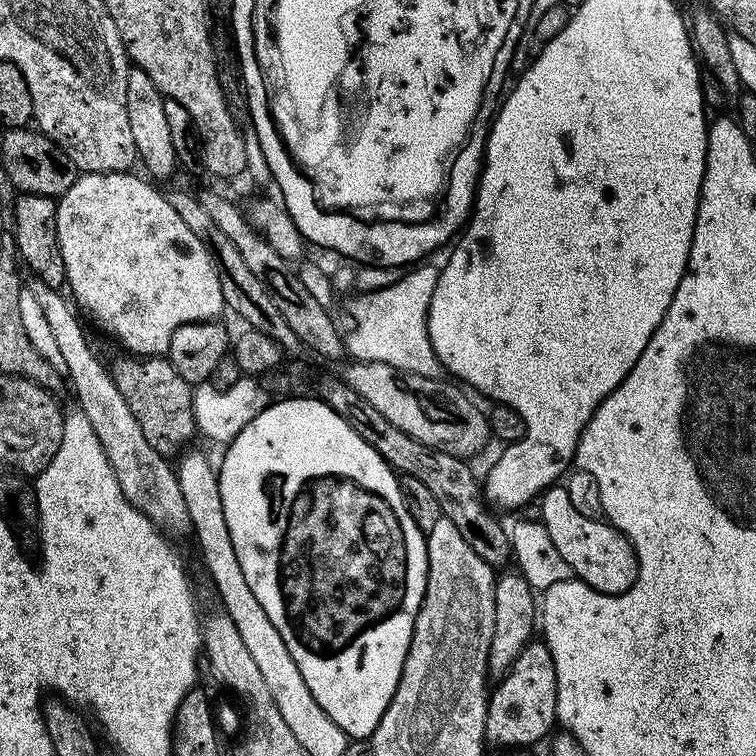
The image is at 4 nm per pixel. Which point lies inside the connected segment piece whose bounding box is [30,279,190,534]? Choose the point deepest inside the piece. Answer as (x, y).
(150, 484)

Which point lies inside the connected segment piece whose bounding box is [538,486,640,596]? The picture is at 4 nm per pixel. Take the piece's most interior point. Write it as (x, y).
(599, 554)

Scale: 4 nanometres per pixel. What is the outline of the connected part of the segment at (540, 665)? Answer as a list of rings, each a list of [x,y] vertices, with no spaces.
[[[533,639],[522,650],[522,654],[514,658],[514,666],[510,666],[507,674],[491,689],[484,731],[485,741],[489,745],[497,744],[501,750],[527,749],[528,744],[538,743],[544,735],[547,737],[557,727],[557,702],[558,682],[554,658],[543,639]]]

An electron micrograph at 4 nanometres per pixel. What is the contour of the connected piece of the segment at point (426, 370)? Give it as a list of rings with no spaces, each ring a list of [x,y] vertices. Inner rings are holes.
[[[434,266],[428,271],[417,268],[405,271],[408,273],[401,280],[377,292],[368,292],[353,302],[352,333],[346,336],[346,352],[353,361],[386,363],[398,370],[430,377],[441,375],[442,365],[434,354],[428,333],[430,296],[434,294],[434,286],[438,286],[440,268]]]

